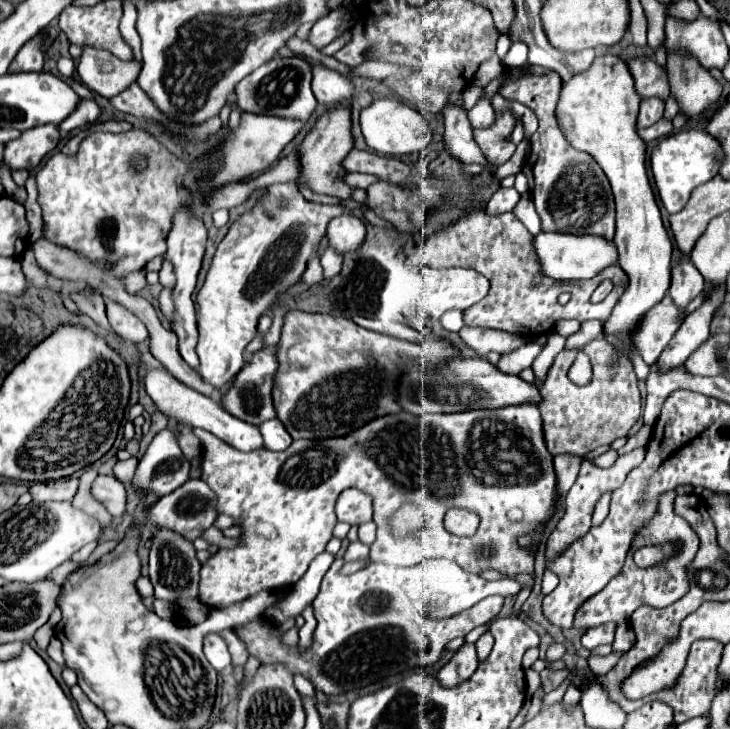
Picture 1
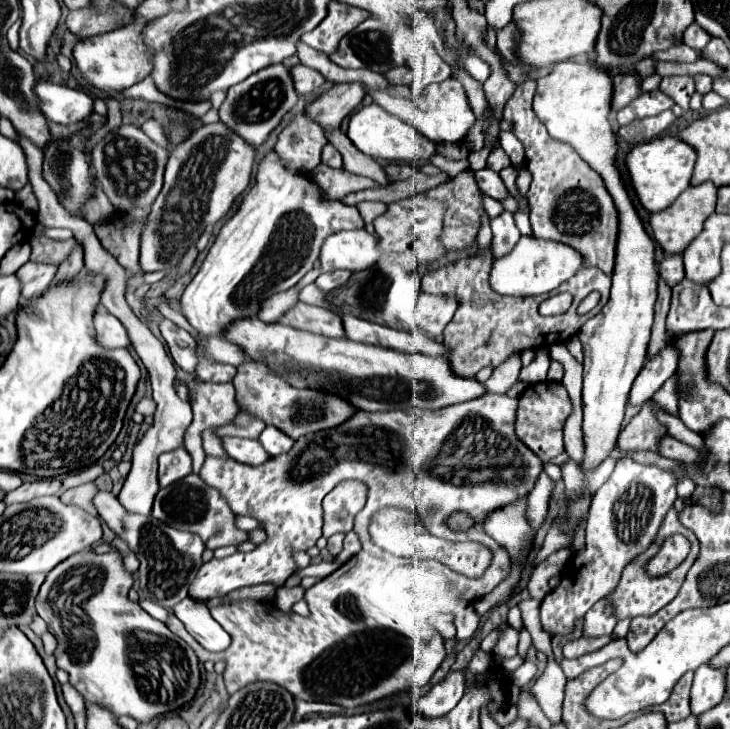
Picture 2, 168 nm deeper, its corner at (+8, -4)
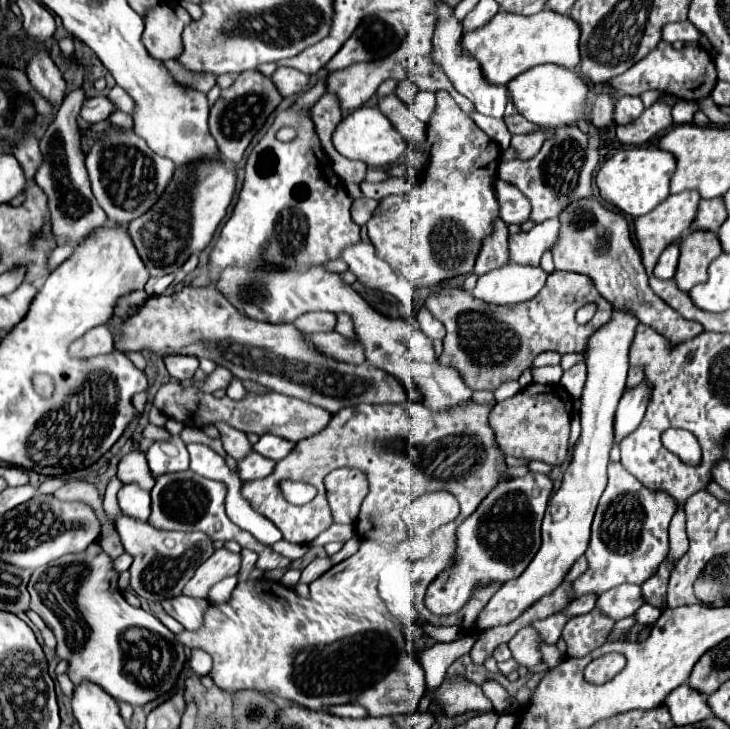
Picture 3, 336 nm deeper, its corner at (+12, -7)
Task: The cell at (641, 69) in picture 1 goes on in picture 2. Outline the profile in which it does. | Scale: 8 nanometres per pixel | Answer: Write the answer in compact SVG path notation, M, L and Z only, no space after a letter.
M616 75L614 77L614 111L626 107L632 99L640 97L640 77L638 75Z

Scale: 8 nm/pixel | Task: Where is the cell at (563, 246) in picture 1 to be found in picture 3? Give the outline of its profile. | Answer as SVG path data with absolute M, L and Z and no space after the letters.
M510 262L500 270L492 270L478 278L472 290L474 298L488 304L518 304L536 296L546 282L548 274L542 268L520 266Z

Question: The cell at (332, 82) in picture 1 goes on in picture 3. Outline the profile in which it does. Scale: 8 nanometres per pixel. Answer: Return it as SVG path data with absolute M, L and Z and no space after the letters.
M276 68L276 72L270 76L270 80L274 82L274 86L278 88L278 92L282 96L298 94L298 92L306 90L306 86L308 86L308 76L294 68Z

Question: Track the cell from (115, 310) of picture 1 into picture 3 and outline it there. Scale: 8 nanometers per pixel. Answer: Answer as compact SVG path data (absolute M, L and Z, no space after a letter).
M106 326L92 328L82 338L74 340L68 348L70 356L74 356L74 358L92 358L98 354L108 354L112 350L114 350L114 340Z

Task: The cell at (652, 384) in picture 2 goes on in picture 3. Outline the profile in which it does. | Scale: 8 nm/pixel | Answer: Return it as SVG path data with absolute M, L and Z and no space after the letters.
M644 382L622 396L614 416L614 444L620 444L628 434L632 434L638 428L638 424L644 418L646 404L648 404L648 386Z

